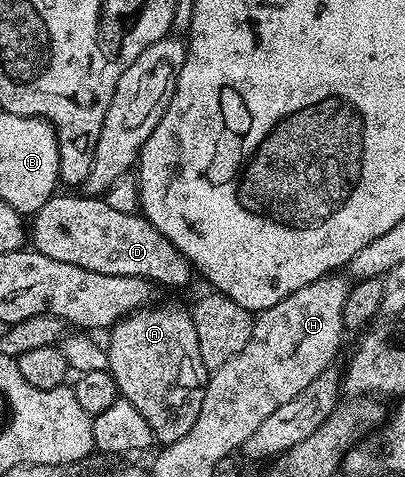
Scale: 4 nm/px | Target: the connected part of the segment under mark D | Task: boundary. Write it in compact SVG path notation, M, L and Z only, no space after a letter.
M55 195L33 214L28 233L37 252L48 255L48 259L60 259L60 263L84 267L84 271L96 271L96 275L145 277L151 283L159 281L174 289L189 283L190 260L150 221L137 212L125 213L109 205L101 196L81 196Z

